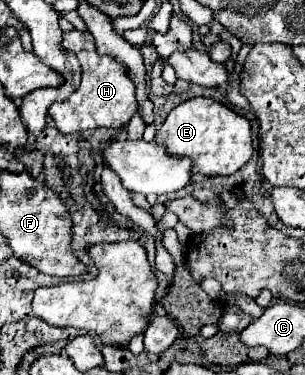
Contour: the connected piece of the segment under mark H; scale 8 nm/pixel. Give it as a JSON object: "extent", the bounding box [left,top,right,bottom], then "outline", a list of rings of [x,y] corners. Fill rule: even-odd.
{"extent":[48,32,138,134],"outline":[[[66,32],[64,34],[64,48],[72,50],[78,56],[78,62],[82,66],[82,82],[80,88],[62,104],[52,104],[48,114],[56,122],[56,128],[62,134],[74,134],[80,130],[92,130],[92,128],[122,128],[130,122],[130,118],[136,114],[138,104],[134,104],[134,84],[130,84],[130,78],[126,76],[126,68],[118,64],[116,60],[110,60],[108,56],[98,56],[94,38],[90,32]]]}

